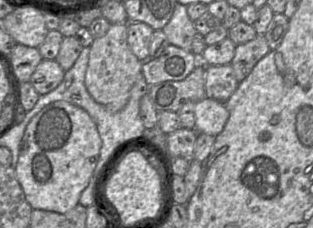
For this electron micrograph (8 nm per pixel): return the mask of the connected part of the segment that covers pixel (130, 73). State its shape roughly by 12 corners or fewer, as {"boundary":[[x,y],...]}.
{"boundary":[[114,23],[90,47],[84,84],[110,112],[127,104],[142,61]]}

